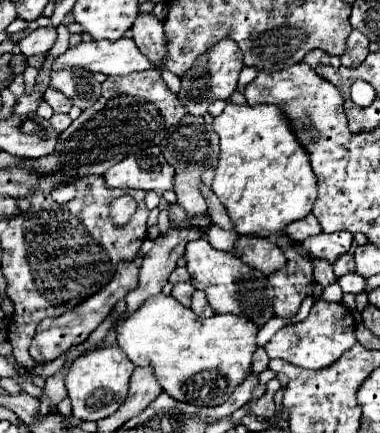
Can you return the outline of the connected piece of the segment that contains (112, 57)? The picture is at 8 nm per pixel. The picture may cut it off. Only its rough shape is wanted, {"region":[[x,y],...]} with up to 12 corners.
{"region":[[132,38],[80,42],[52,68],[126,76],[154,62]]}

